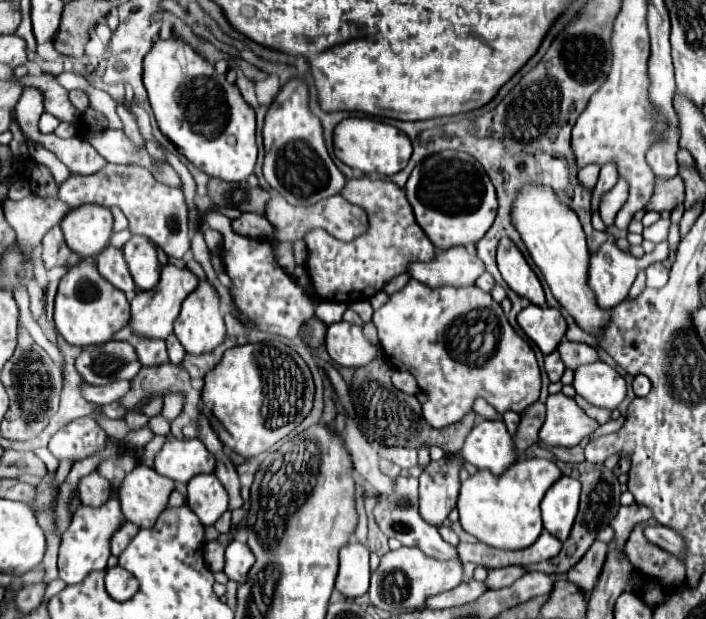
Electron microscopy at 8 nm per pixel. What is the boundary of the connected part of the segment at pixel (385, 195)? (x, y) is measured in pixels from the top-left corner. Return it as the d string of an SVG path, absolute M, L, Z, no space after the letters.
M348 179L342 187L340 195L362 207L368 215L368 229L354 241L338 241L324 229L310 229L304 235L304 243L308 249L306 271L316 295L322 301L338 301L348 303L354 299L366 299L374 293L382 291L382 287L396 275L406 273L410 261L432 261L436 255L436 247L420 229L414 219L412 207L404 195L404 191L392 183L382 179Z

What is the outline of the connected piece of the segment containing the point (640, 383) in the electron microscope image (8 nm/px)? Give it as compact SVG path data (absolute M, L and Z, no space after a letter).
M636 375L634 383L632 383L632 389L634 389L636 397L644 397L644 395L648 395L648 391L650 391L650 379L646 379L644 375Z

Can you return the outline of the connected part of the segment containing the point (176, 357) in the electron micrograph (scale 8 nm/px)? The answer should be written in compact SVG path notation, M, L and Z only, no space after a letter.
M174 333L166 339L166 345L168 345L168 357L170 357L170 361L172 361L174 365L182 365L184 357L186 357L186 351L184 351L184 347L180 345L180 341L174 337Z

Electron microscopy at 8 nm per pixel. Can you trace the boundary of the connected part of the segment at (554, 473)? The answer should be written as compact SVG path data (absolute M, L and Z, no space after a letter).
M518 459L502 475L476 471L462 483L458 495L462 529L490 547L526 549L542 533L540 501L560 475L558 465L548 459Z

